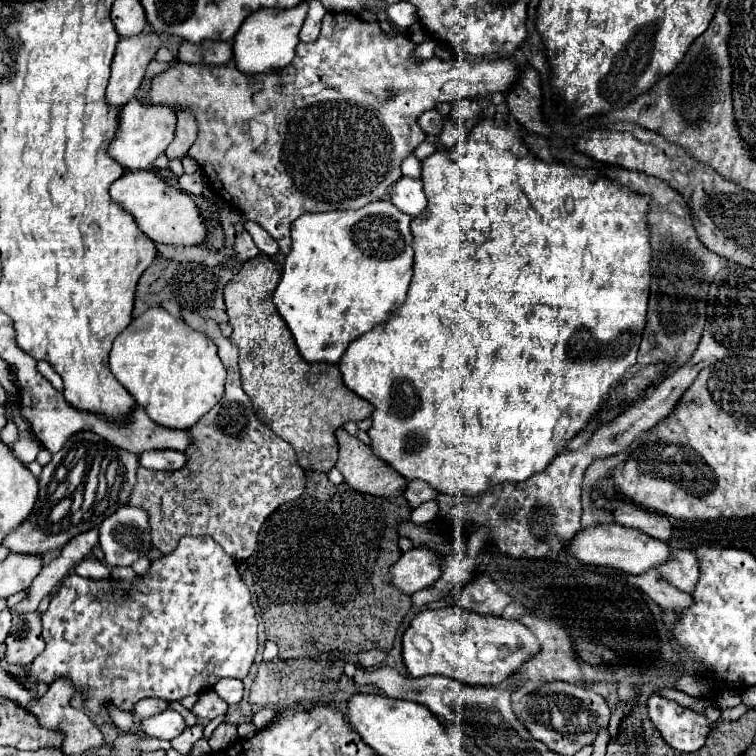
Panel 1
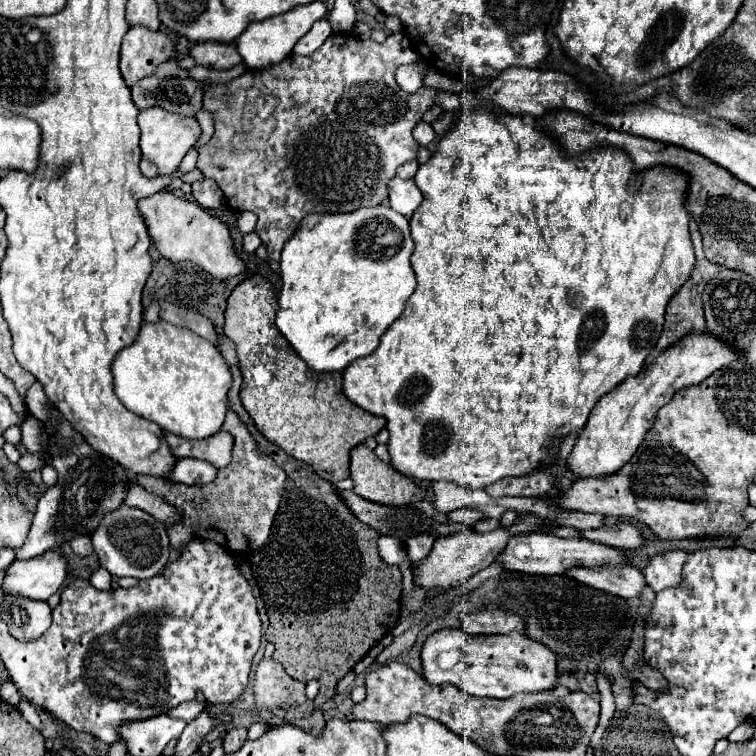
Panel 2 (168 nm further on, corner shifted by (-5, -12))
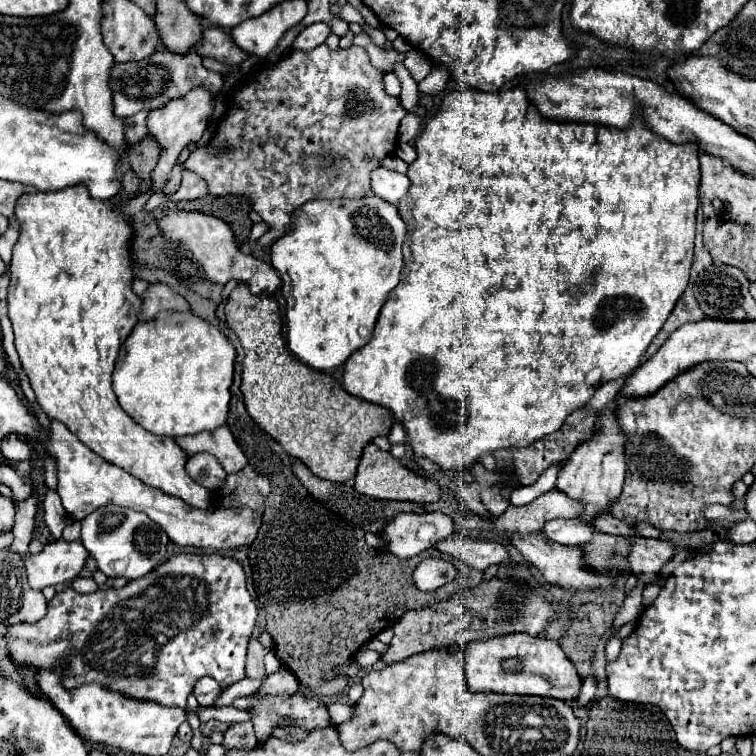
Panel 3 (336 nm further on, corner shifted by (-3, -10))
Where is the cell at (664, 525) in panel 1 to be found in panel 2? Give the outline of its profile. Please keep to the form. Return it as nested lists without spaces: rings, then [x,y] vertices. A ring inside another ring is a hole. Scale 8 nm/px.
[[[619,522],[611,528],[603,526],[597,530],[579,530],[579,538],[597,540],[597,544],[609,544],[611,548],[621,548],[621,550],[639,548],[643,544],[641,532],[629,522]]]

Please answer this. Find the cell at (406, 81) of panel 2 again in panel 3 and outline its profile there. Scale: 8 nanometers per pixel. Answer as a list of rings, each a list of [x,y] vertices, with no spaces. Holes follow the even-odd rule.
[[[387,72],[387,74],[385,74],[385,88],[387,88],[387,92],[389,92],[391,96],[399,96],[399,92],[401,92],[401,82],[399,82],[399,78],[397,78],[395,72]]]

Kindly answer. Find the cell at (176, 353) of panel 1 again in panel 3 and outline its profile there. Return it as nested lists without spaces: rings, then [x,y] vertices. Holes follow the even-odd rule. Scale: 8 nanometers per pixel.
[[[173,312],[159,313],[151,322],[139,322],[135,326],[135,330],[129,334],[129,338],[123,342],[119,358],[117,358],[115,372],[113,372],[113,390],[117,394],[117,400],[119,400],[121,408],[137,424],[141,424],[145,430],[149,430],[153,434],[159,434],[159,436],[173,436],[173,438],[175,436],[187,436],[187,434],[199,434],[203,430],[215,430],[215,428],[223,426],[225,420],[227,420],[227,410],[229,410],[229,400],[231,400],[229,386],[233,384],[233,364],[235,364],[235,348],[215,326],[197,318],[193,312],[187,312],[187,314],[177,312],[175,315],[173,315]]]

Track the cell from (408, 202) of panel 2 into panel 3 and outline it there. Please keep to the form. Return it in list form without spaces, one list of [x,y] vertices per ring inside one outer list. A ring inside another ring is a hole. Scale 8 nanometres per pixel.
[[[381,166],[379,170],[371,172],[371,190],[389,204],[399,204],[399,200],[407,196],[409,186],[409,178],[395,170],[387,170]]]

